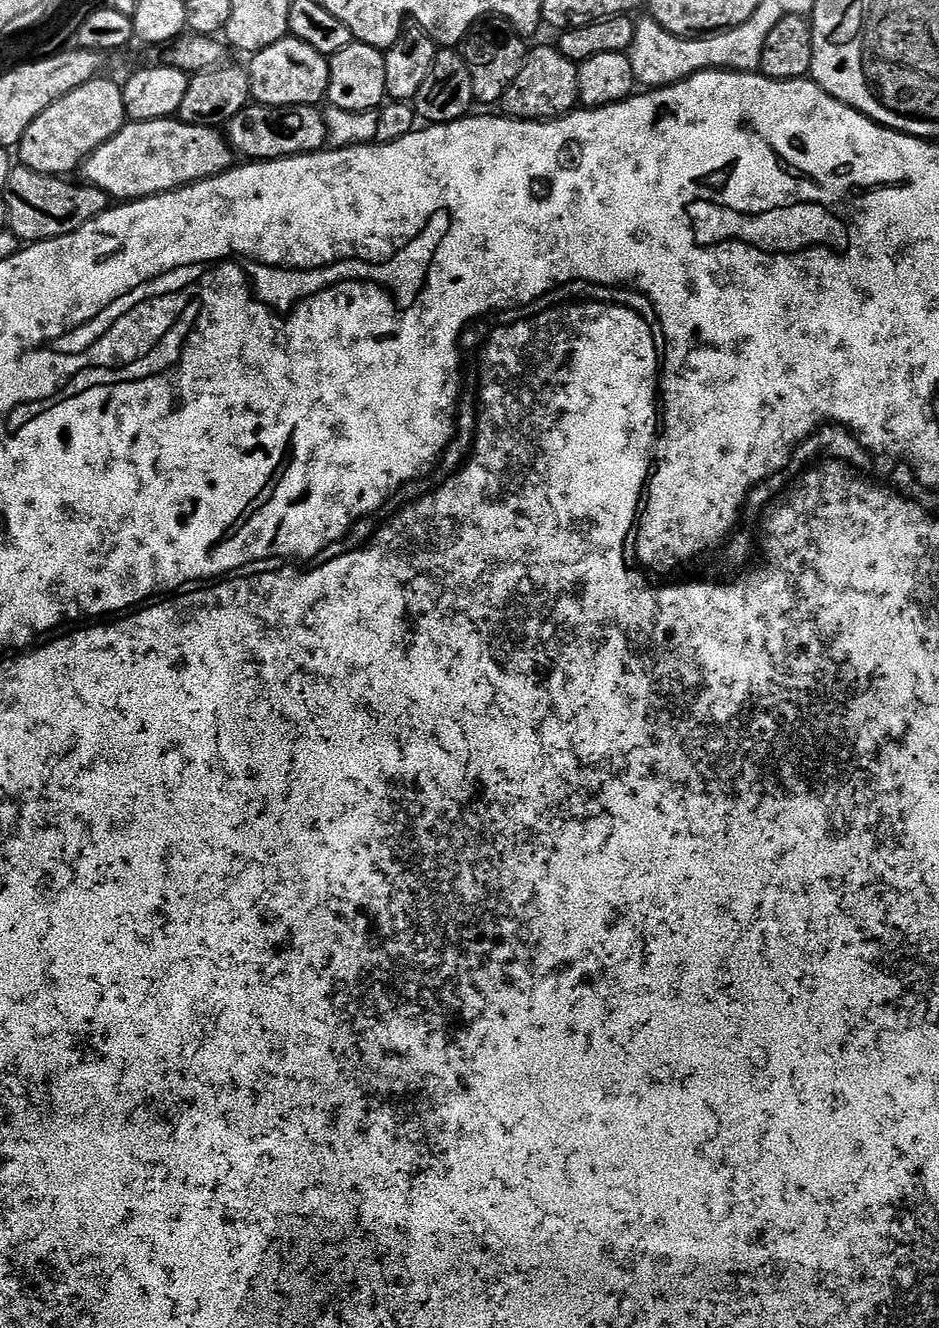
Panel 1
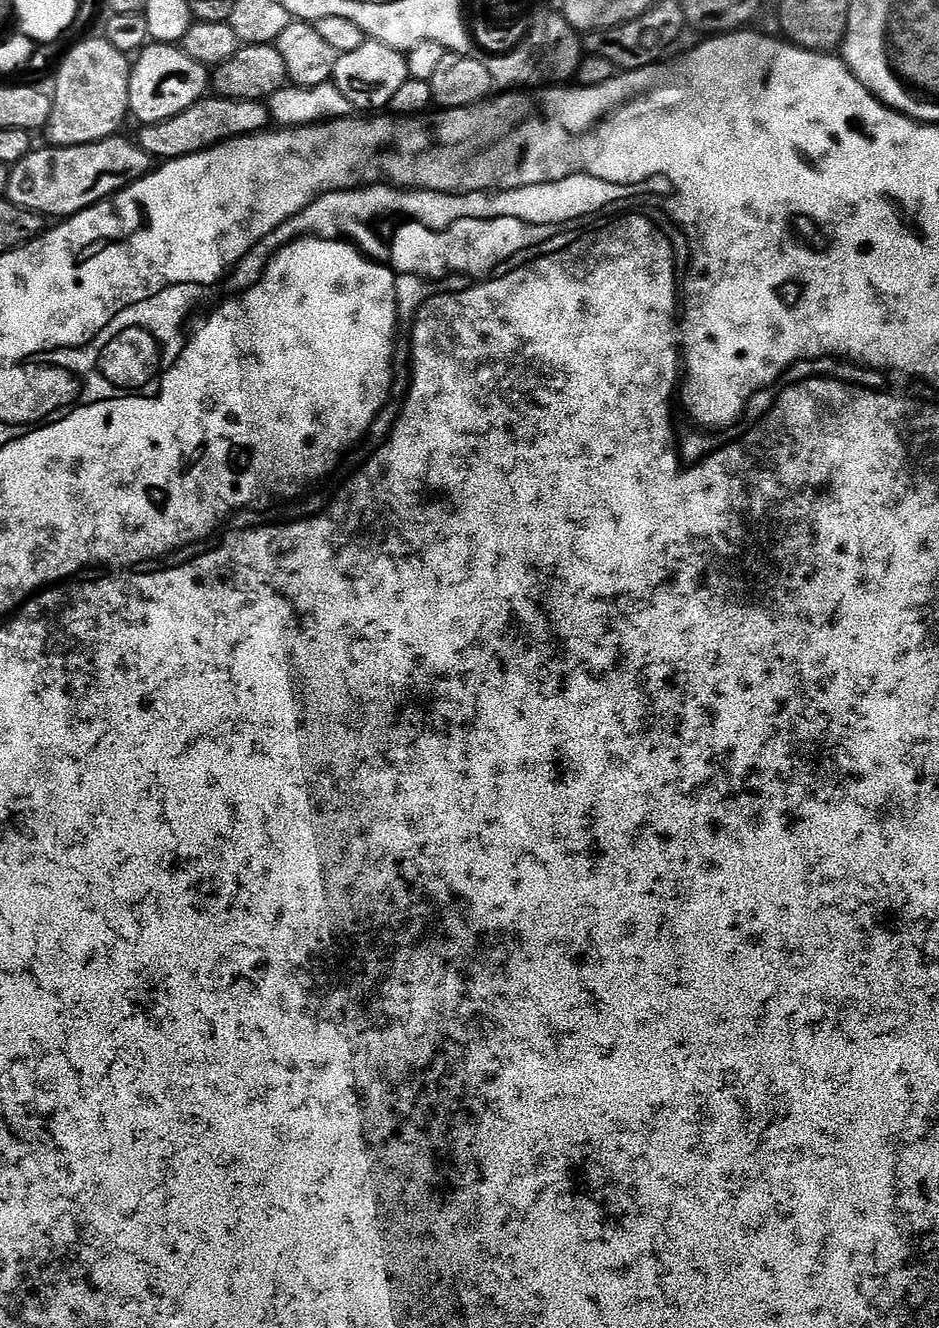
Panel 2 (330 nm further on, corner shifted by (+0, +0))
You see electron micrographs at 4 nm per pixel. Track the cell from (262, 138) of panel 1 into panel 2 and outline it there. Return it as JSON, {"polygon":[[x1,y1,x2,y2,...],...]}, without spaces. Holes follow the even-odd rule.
{"polygon":[[215,94,199,100,182,114,163,120,157,124,143,125,139,130,140,148,150,157,160,162,181,160,199,152,215,148,217,144,227,144,229,140,238,140,242,136,257,135,269,127,268,106,262,100,227,100]]}

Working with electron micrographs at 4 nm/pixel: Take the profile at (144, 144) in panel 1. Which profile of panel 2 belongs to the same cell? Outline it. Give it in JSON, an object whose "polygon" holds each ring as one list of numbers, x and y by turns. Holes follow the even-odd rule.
{"polygon":[[122,134,108,136,105,140,99,140,93,144,79,144,78,146,43,146,37,150,30,150,11,165,8,173,8,190,6,200,9,204,17,204,19,208,29,208,31,212,39,212,45,218,67,218,77,216,82,210,92,208,101,200,106,200,116,192,128,188,135,180,140,180,153,171,154,160,140,148,139,143,126,140]]}

